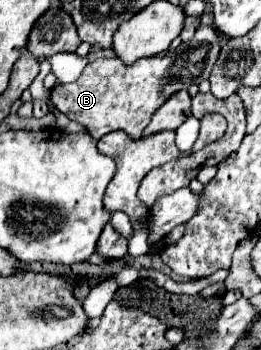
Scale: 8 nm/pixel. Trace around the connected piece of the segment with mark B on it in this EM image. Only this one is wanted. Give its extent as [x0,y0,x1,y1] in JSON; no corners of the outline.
[50,25,220,141]

